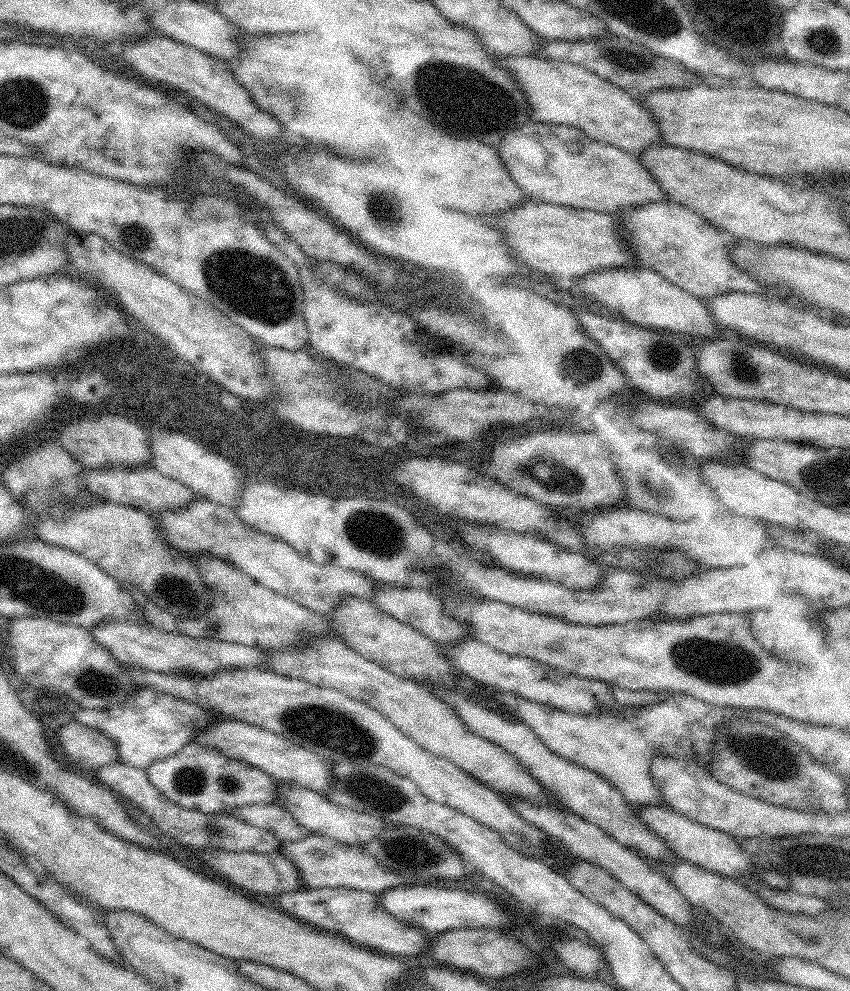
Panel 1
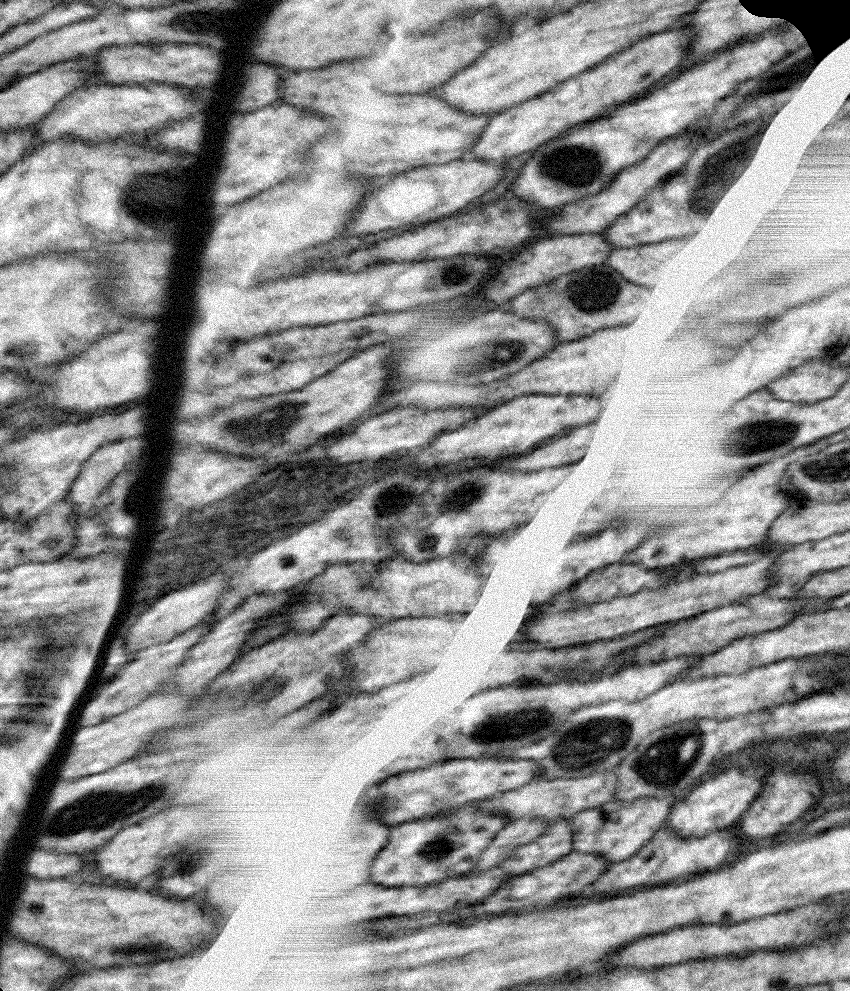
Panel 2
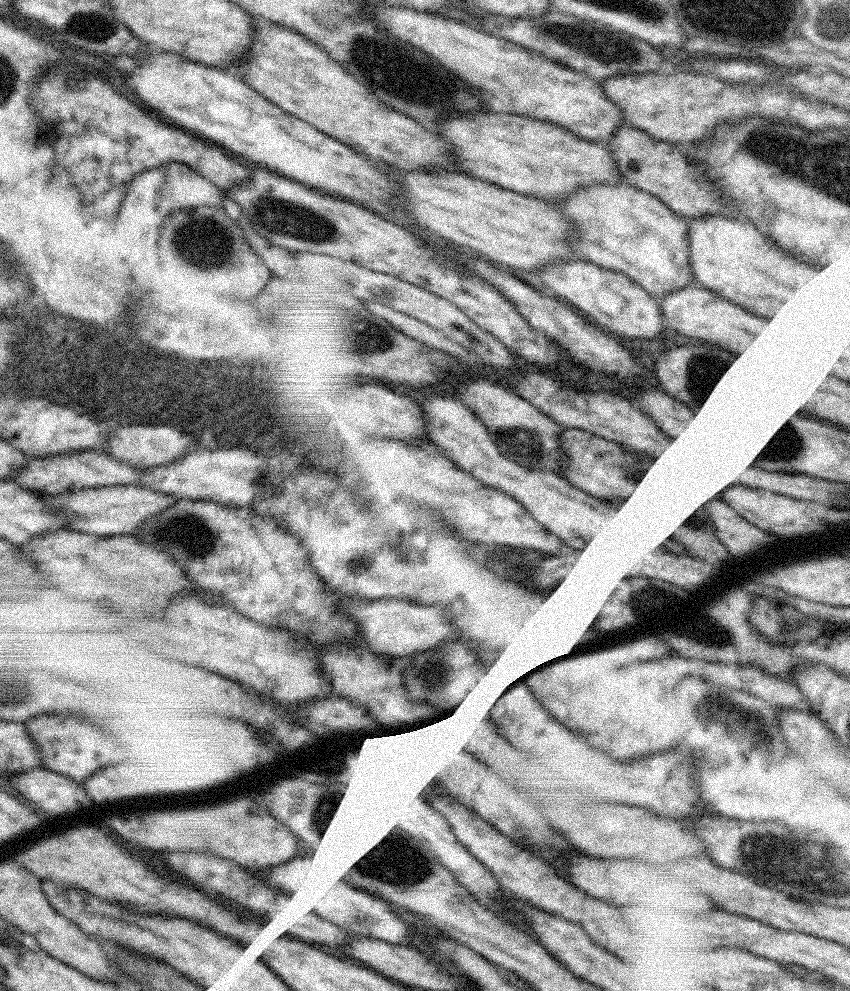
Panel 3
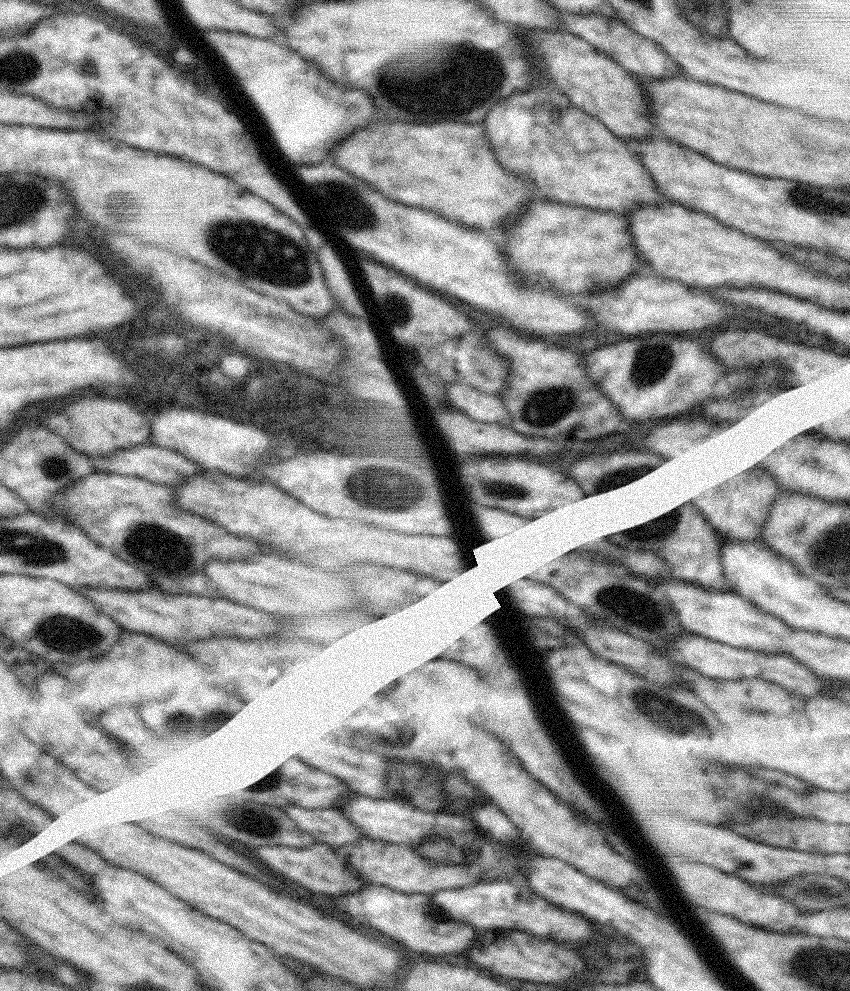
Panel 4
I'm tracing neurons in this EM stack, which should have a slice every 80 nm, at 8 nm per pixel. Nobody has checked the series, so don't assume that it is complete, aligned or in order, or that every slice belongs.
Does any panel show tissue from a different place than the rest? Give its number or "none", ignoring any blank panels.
none

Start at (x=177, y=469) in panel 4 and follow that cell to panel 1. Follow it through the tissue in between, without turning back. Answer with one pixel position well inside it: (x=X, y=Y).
(x=150, y=491)

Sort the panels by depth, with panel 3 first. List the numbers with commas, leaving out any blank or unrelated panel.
3, 2, 1, 4

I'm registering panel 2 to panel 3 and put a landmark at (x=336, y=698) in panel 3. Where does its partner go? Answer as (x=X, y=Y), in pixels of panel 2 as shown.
(x=508, y=666)

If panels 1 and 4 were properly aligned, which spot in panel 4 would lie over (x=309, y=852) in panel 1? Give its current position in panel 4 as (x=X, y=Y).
(x=344, y=850)

